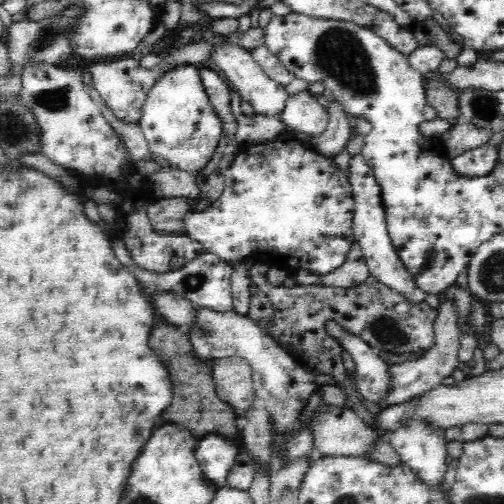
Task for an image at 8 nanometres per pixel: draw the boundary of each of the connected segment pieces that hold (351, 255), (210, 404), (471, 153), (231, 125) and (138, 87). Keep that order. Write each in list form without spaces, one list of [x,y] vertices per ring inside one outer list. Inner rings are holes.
[[[357,241],[353,242],[352,248],[346,255],[346,262],[327,276],[321,276],[319,286],[334,286],[336,288],[354,288],[362,286],[370,274],[364,261],[361,248]]]
[[[158,324],[149,334],[150,348],[166,366],[172,381],[173,402],[162,411],[162,420],[168,423],[182,425],[190,431],[197,440],[208,432],[215,432],[223,438],[233,439],[238,432],[236,413],[233,406],[223,402],[215,391],[213,381],[213,359],[202,359],[195,355],[188,334],[170,324]]]
[[[488,143],[475,149],[468,149],[452,160],[452,168],[456,175],[462,177],[481,177],[490,173],[498,159],[498,145]]]
[[[200,65],[198,77],[204,85],[210,105],[214,108],[214,113],[220,119],[223,132],[234,134],[237,131],[238,123],[236,115],[232,111],[232,94],[226,85],[227,82],[222,80],[215,71],[203,65]]]
[[[133,55],[120,56],[113,60],[99,60],[98,63],[87,64],[91,74],[93,86],[99,92],[106,108],[113,111],[113,116],[126,123],[138,123],[142,114],[142,105],[145,103],[148,91],[166,71],[154,67],[151,70],[142,68],[140,61]]]

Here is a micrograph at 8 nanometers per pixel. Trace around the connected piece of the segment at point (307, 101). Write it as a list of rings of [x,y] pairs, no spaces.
[[[306,90],[286,99],[279,118],[284,126],[306,132],[310,138],[319,137],[329,121],[327,109]]]

